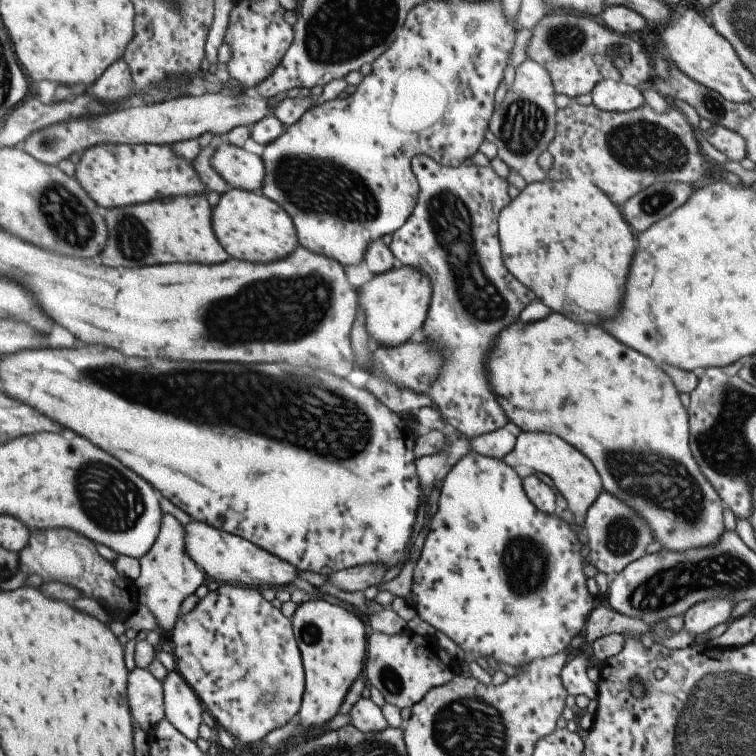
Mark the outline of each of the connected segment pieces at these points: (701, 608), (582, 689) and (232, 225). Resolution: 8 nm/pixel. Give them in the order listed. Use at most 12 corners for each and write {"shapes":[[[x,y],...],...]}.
{"shapes":[[[728,599],[695,603],[682,614],[683,630],[696,641],[730,622]],[[577,651],[562,666],[567,694],[596,698],[585,673],[591,663]],[[224,189],[211,230],[227,256],[266,263],[298,245],[260,192]]]}

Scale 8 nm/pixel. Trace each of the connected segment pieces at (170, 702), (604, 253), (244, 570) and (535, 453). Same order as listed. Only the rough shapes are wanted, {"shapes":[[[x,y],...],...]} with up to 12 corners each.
{"shapes":[[[177,670],[162,680],[165,719],[191,742],[203,706]],[[580,178],[499,211],[505,268],[551,312],[619,312],[633,234]],[[191,520],[184,547],[208,580],[290,589],[291,563]],[[519,431],[501,460],[549,476],[581,532],[603,490],[587,457],[558,436]]]}

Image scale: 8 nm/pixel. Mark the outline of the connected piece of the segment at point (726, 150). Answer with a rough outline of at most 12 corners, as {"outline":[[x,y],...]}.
{"outline":[[701,118],[698,129],[730,161],[746,157],[735,131]]}

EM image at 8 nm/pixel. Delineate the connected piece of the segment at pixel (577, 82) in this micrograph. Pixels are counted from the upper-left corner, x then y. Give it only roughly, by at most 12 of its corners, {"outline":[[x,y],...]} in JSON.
{"outline":[[554,10],[526,58],[572,101],[603,79],[650,87],[643,42]]}

